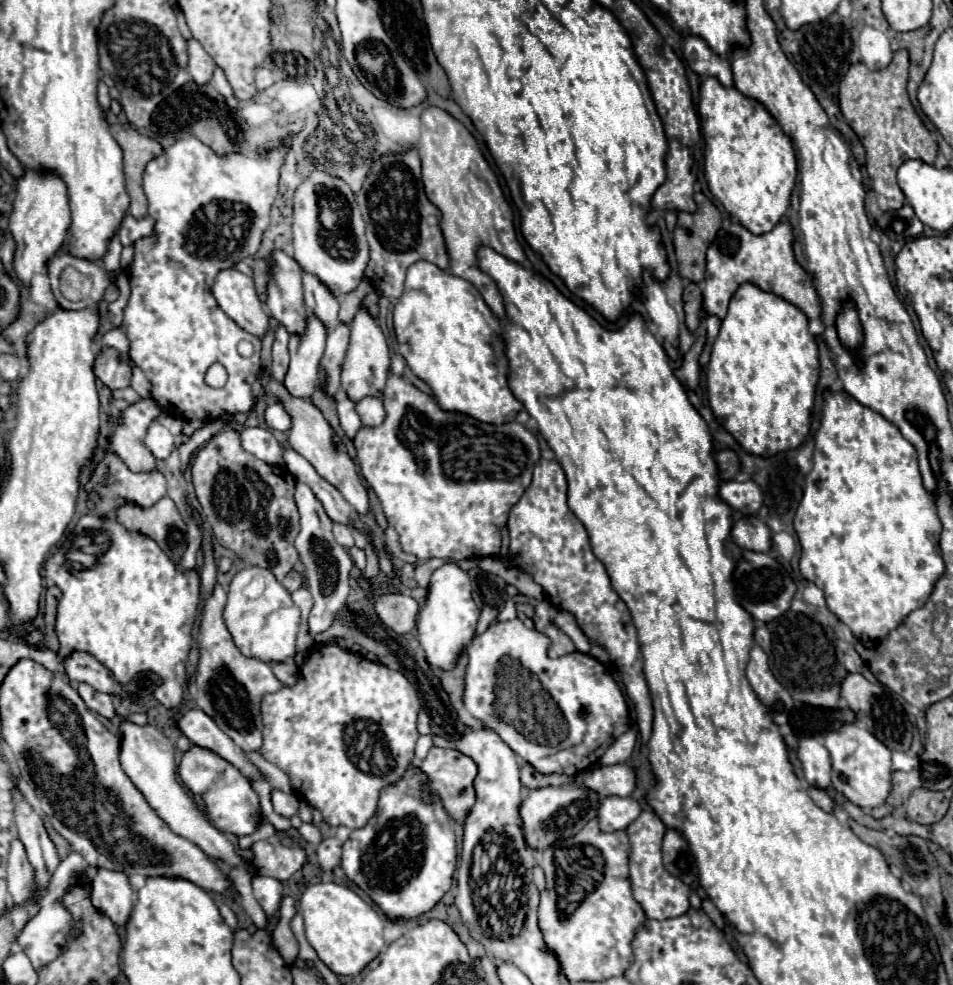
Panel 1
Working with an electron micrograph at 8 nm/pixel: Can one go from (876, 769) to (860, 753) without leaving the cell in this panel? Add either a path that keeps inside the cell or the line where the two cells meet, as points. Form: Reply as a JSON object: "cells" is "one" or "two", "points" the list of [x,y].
{"cells":"one","points":[[868,759]]}

